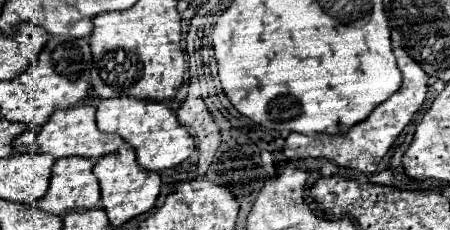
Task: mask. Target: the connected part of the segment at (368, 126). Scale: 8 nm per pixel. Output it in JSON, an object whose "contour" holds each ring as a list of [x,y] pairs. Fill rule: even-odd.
{"contour":[[[394,49],[394,55],[396,55],[396,61],[398,61],[400,71],[404,75],[404,83],[390,99],[386,99],[382,105],[378,105],[366,121],[354,125],[346,135],[340,135],[340,137],[322,135],[318,139],[310,139],[310,137],[300,135],[300,133],[290,133],[290,137],[286,139],[284,155],[288,159],[324,157],[328,161],[334,161],[340,167],[358,169],[364,173],[374,173],[380,159],[388,153],[388,149],[394,145],[394,141],[398,139],[402,129],[410,123],[412,115],[424,103],[426,91],[428,91],[428,75],[420,69],[420,65],[416,65],[416,61],[412,61],[412,57],[408,57],[408,53],[404,49]]]}

